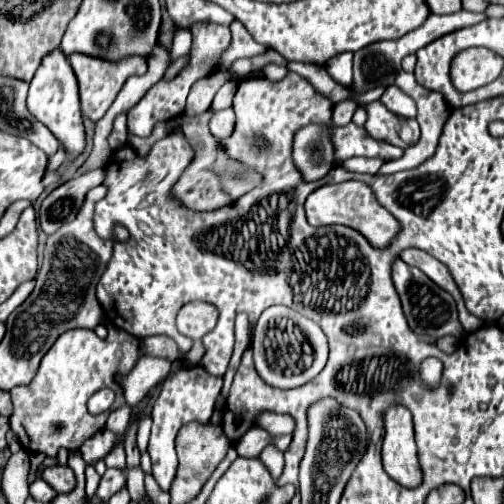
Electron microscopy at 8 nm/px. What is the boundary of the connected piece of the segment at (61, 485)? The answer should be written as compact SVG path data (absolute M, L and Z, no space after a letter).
M51 466L41 472L41 478L57 492L71 492L75 488L75 474L69 466Z

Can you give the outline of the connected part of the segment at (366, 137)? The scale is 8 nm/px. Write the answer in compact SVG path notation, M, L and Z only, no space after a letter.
M353 122L343 127L333 127L331 140L337 163L355 156L393 160L393 158L399 158L403 152L399 147L373 139L363 126L357 126Z

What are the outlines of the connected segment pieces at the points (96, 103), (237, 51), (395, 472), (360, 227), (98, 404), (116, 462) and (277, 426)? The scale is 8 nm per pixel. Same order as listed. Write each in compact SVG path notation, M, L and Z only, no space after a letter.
M71 54L69 56L69 64L77 76L79 82L79 92L81 92L81 110L83 116L91 118L93 122L101 120L105 116L105 112L109 110L109 106L113 104L113 100L117 98L119 90L123 88L125 80L129 76L141 76L147 72L147 60L139 58L139 56L131 56L119 62L107 62L101 58L91 58L85 54Z
M235 20L231 24L231 34L233 34L231 50L227 50L227 54L223 54L223 62L219 62L219 68L229 68L237 58L251 58L251 56L263 54L267 50L251 38L251 34L245 30L245 26L239 20Z
M391 406L385 414L383 466L393 480L407 488L419 486L423 478L423 472L419 472L411 412L403 406Z
M341 182L341 184L325 184L309 194L305 202L305 216L311 226L331 226L341 224L357 230L371 242L373 248L387 248L393 238L401 232L401 224L395 216L391 216L373 196L371 188L363 182Z
M103 388L103 390L95 392L95 394L89 398L89 402L87 402L89 412L91 412L91 414L101 414L101 412L107 412L107 410L113 406L113 400L115 400L113 390Z
M123 444L113 448L105 456L105 464L107 464L107 468L121 468L121 470L125 470L125 450L123 450Z
M262 412L257 418L257 424L271 434L293 434L295 430L295 420L289 414Z

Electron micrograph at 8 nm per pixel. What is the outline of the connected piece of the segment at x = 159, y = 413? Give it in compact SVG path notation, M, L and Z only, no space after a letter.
M203 366L183 368L163 382L159 398L153 406L153 428L151 428L149 448L147 448L153 462L153 476L163 490L169 490L171 480L175 478L175 472L177 472L177 454L175 454L177 430L183 424L193 420L207 422L213 414L213 406L221 392L221 386L223 386L223 378L209 374Z

